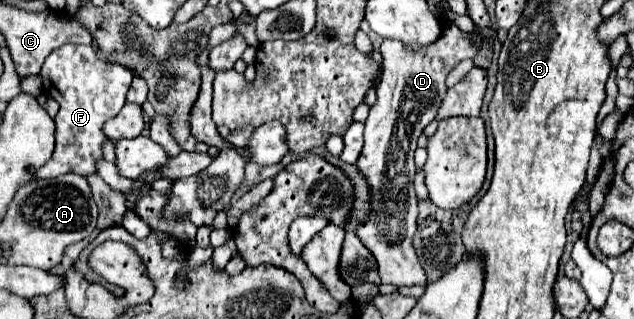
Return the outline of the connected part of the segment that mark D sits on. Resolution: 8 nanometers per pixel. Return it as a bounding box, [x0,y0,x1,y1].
[356,22,482,286]

